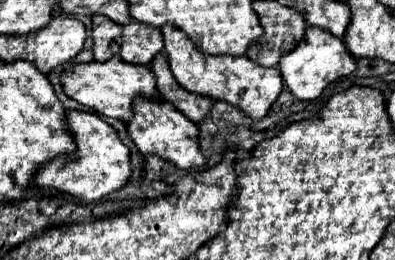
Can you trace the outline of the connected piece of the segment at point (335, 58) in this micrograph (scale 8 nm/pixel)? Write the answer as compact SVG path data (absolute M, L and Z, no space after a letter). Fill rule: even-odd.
M308 26L302 42L280 60L278 68L280 68L280 74L286 82L286 86L298 100L314 100L322 94L322 90L328 84L336 82L342 76L350 76L356 70L356 58L348 52L346 44L340 38L328 34L328 30Z

